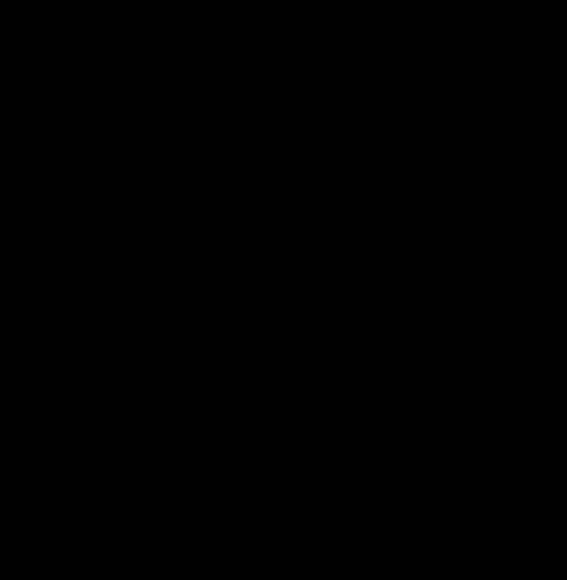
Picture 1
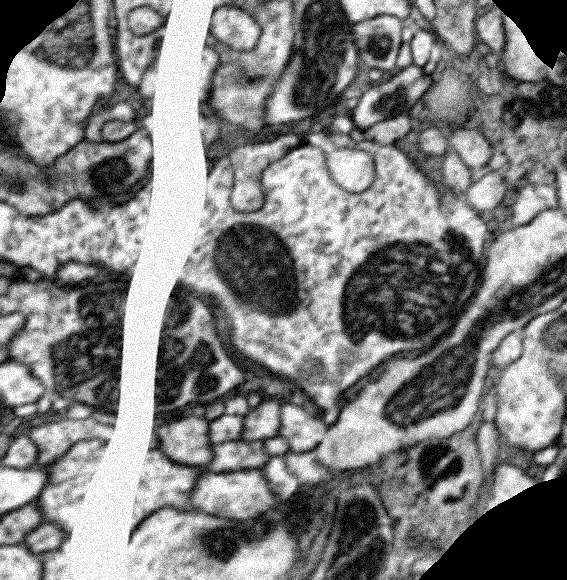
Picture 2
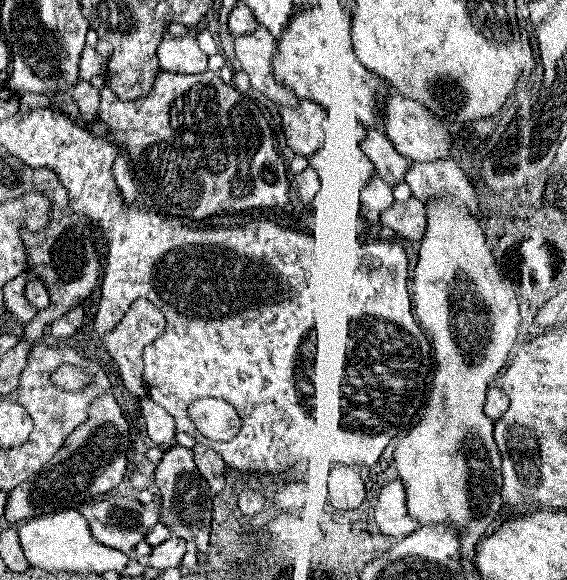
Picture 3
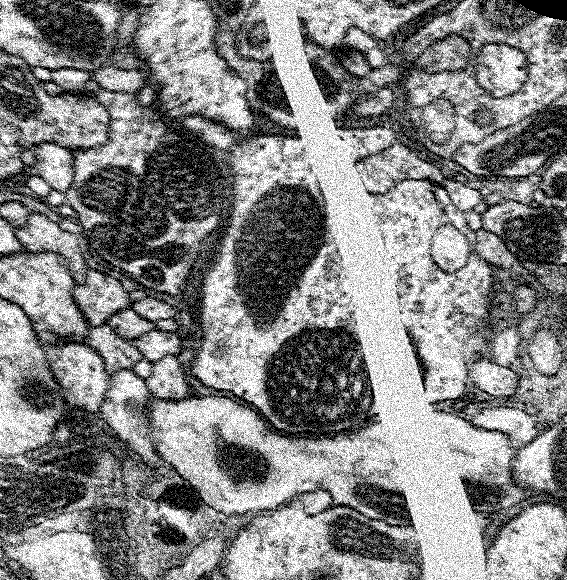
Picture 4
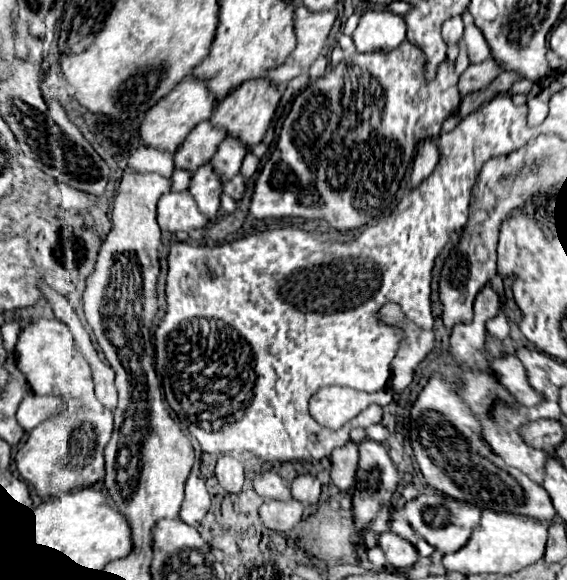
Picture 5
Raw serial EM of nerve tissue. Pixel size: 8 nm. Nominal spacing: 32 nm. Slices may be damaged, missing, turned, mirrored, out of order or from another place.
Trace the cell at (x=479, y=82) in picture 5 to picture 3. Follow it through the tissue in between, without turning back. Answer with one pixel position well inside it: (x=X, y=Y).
(x=87, y=100)

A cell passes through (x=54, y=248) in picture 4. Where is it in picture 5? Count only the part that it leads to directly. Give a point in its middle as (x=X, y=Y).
(x=312, y=30)

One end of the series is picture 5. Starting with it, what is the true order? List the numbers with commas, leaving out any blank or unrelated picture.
5, 2, 3, 4

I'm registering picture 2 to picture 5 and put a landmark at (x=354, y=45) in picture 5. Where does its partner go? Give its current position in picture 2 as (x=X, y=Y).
(x=41, y=396)

